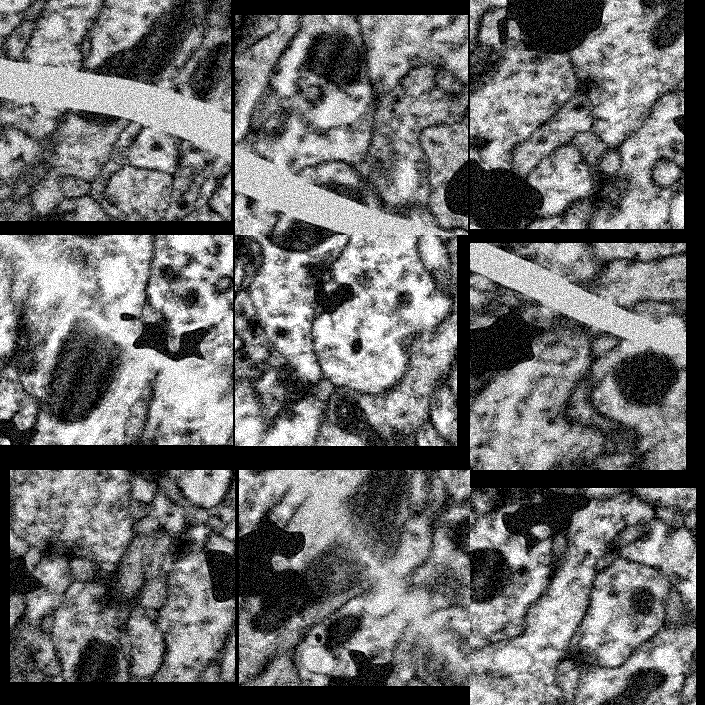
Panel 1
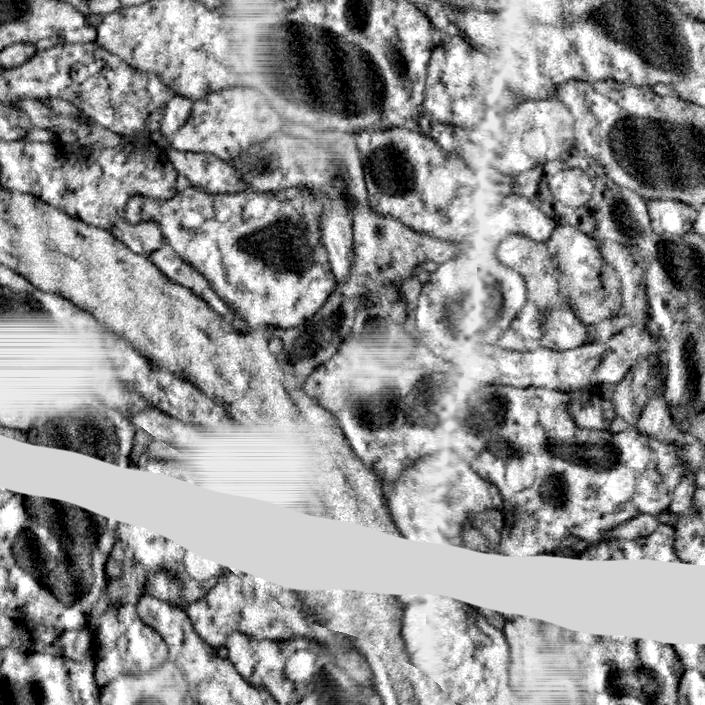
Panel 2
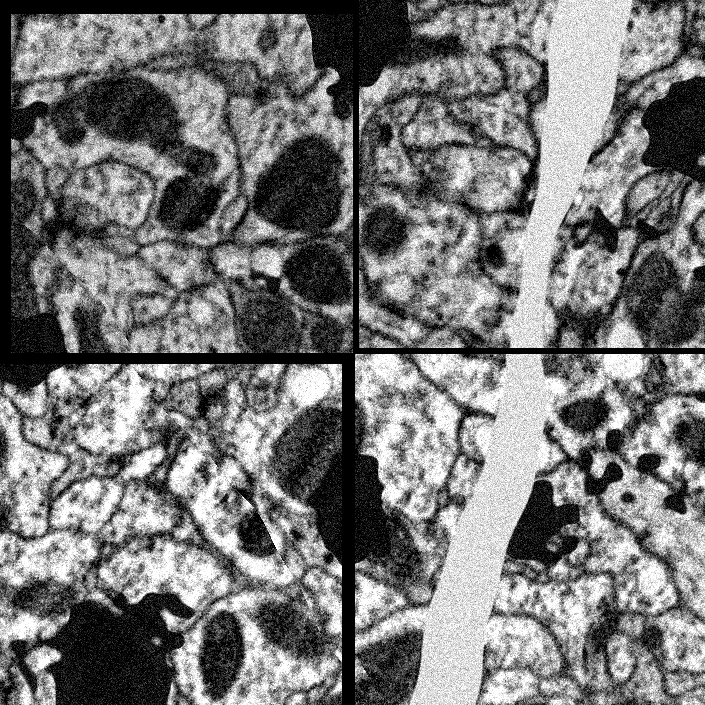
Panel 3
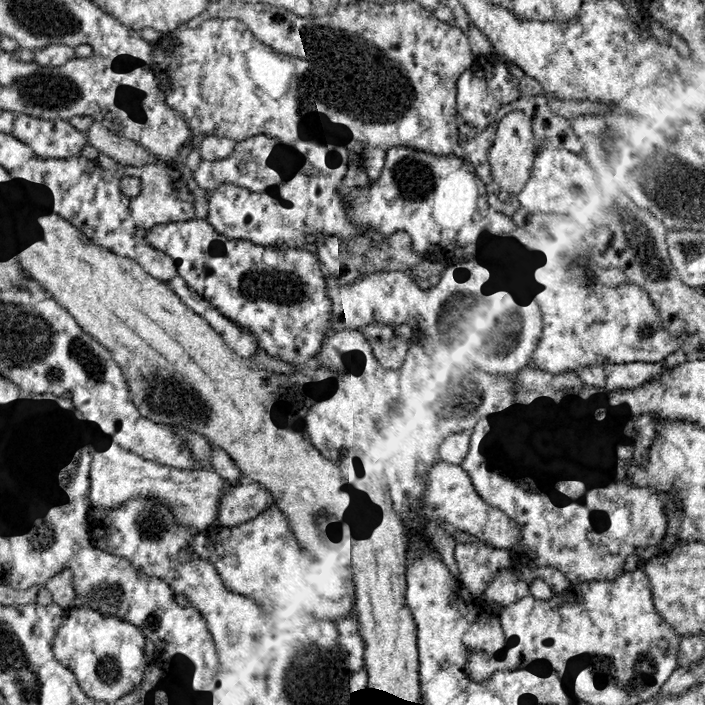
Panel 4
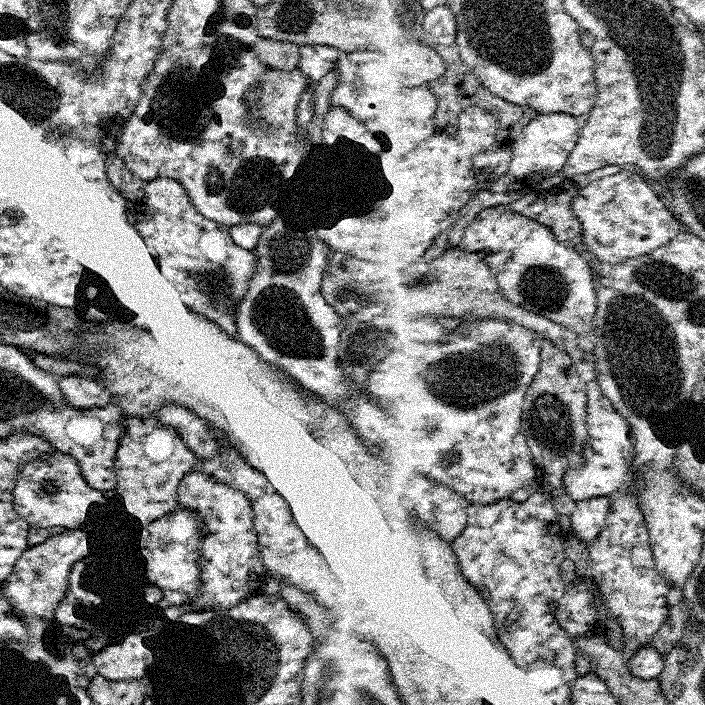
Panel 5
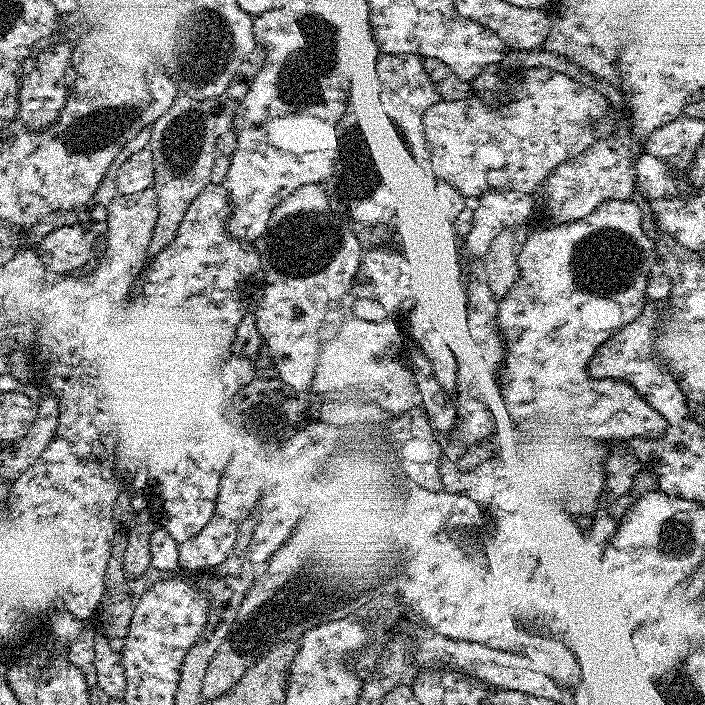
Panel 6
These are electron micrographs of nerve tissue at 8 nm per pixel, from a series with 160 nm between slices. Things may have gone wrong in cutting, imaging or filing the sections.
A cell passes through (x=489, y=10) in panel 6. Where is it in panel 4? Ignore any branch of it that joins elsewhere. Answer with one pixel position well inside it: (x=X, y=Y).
(x=571, y=518)

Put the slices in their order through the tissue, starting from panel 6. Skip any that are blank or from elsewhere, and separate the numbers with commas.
6, 1, 4, 2, 5, 3

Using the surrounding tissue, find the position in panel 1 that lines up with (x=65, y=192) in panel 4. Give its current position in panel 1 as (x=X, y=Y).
(x=196, y=647)

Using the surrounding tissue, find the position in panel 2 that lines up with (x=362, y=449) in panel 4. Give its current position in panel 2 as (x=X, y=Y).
(x=366, y=439)

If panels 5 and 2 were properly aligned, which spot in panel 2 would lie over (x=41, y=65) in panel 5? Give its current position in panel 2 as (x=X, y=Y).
(x=594, y=699)

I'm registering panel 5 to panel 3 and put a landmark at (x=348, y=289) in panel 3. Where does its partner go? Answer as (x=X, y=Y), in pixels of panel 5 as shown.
(x=299, y=353)

